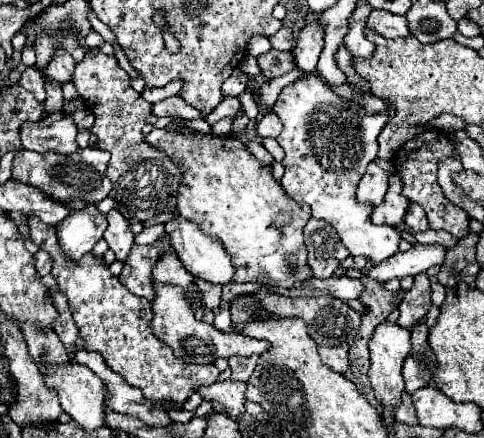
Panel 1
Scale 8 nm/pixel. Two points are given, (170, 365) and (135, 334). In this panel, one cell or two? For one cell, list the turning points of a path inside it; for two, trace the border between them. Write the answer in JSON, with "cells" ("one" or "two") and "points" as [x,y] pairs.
{"cells":"one","points":[[167,368],[152,348],[141,346]]}

